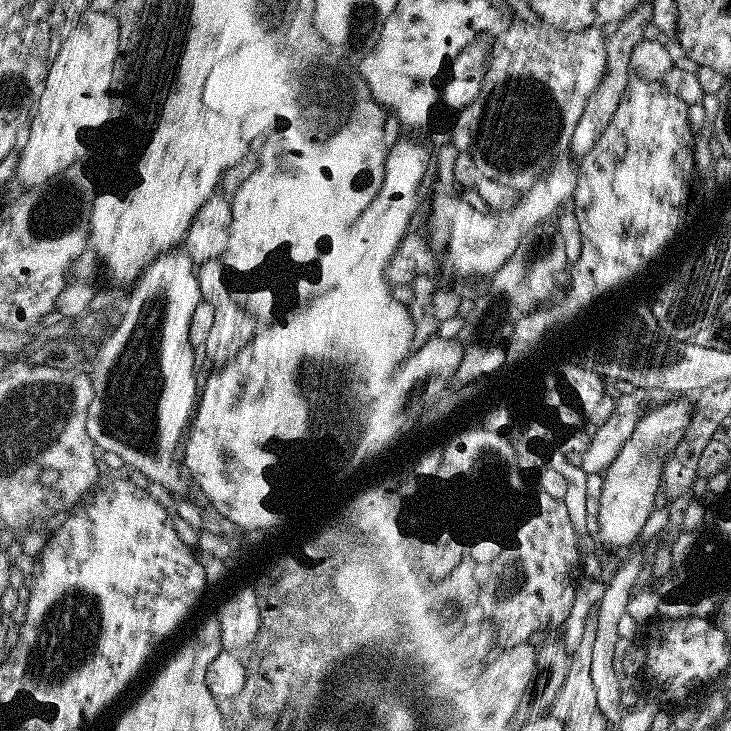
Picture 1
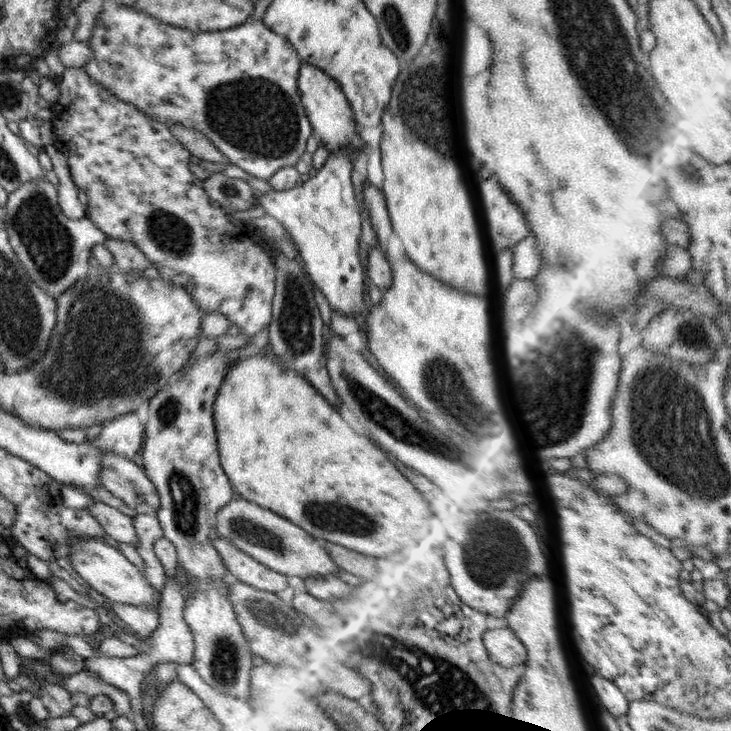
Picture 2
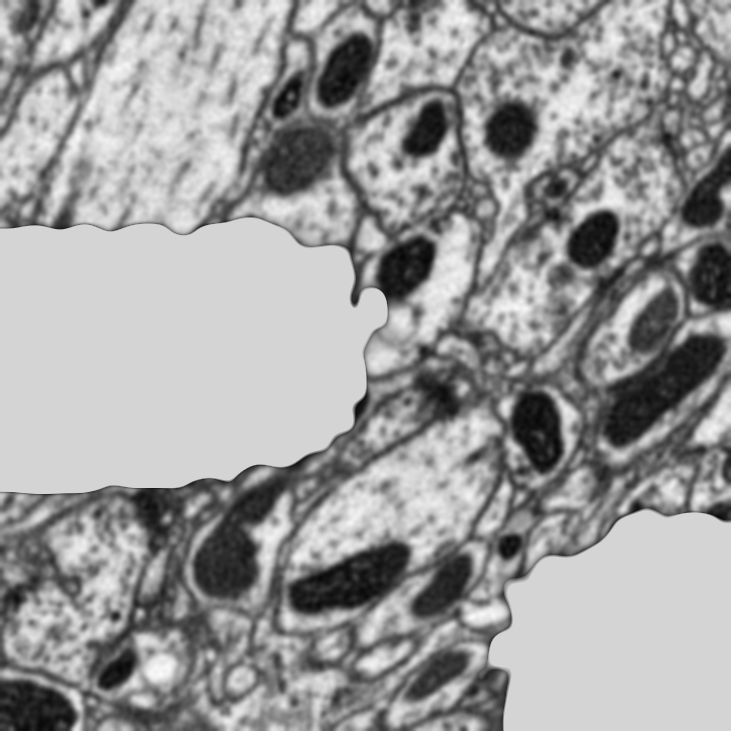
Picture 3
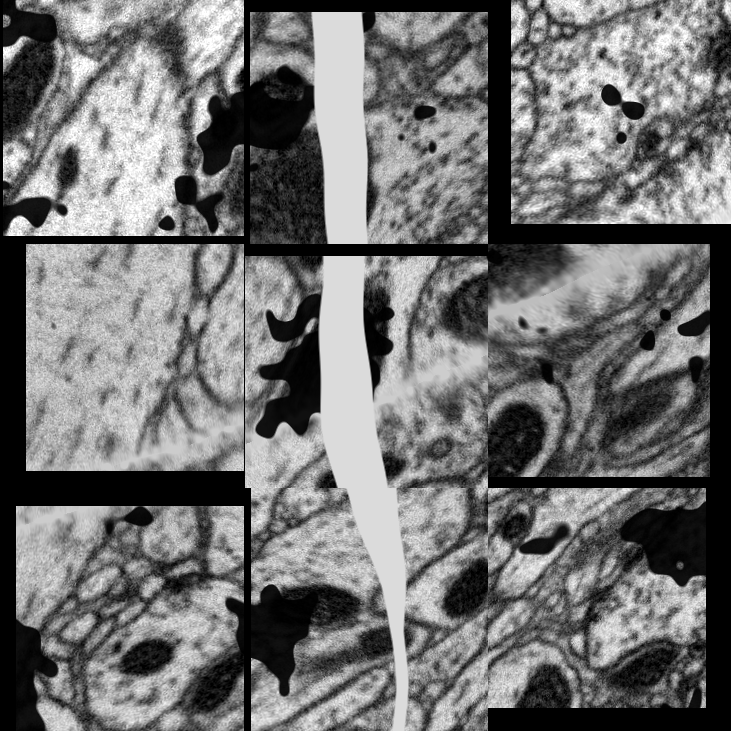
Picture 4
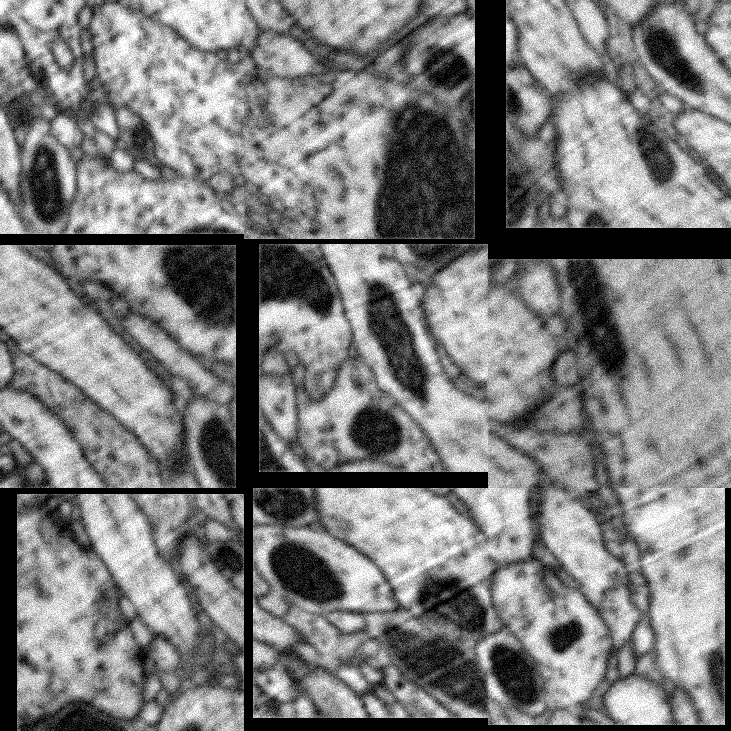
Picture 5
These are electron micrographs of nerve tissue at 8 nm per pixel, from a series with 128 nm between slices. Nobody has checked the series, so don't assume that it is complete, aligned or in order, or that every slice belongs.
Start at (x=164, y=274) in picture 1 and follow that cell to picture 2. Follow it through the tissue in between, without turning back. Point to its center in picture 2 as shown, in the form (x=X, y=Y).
(x=540, y=374)

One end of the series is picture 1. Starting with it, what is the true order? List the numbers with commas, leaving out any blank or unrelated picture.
1, 2, 3, 4, 5

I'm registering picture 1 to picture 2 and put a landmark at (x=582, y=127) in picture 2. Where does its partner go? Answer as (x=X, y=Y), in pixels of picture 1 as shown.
(x=153, y=174)

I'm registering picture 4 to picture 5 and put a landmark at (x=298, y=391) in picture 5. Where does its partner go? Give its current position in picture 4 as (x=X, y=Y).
(x=475, y=419)

